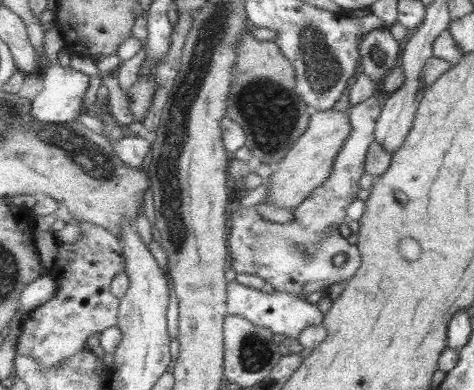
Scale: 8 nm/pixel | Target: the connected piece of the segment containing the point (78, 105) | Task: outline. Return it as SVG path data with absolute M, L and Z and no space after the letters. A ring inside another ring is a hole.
M60 63L50 65L44 72L45 89L33 100L34 117L42 122L78 121L78 116L85 113L86 90L90 88L90 76L71 67L61 66Z

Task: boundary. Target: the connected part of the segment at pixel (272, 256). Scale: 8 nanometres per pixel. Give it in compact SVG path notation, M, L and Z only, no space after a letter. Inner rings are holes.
M376 95L363 100L360 104L351 106L347 116L352 125L352 130L348 138L344 141L340 152L336 155L332 172L329 179L318 188L315 188L310 196L307 196L294 209L294 219L286 224L272 223L262 217L253 207L242 207L230 211L230 260L232 268L240 274L253 274L263 278L277 291L289 292L290 294L310 294L325 290L331 284L340 284L347 281L360 268L361 256L359 248L350 244L348 239L340 235L340 225L348 221L346 208L357 199L360 178L365 174L364 163L367 152L372 141L375 140L375 124L378 116L381 114L380 100ZM337 255L344 256L345 263L342 266L336 266L333 263Z

